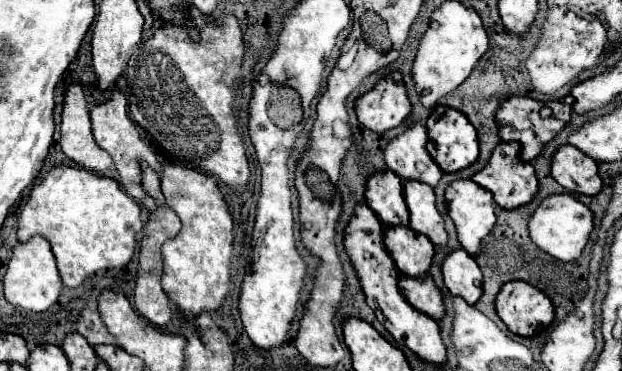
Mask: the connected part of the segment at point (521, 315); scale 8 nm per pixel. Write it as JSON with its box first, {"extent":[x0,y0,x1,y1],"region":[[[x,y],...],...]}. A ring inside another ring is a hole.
{"extent":[496,281,554,337],"region":[[[510,281],[500,289],[496,313],[512,333],[522,337],[532,337],[554,321],[552,301],[526,281]]]}

